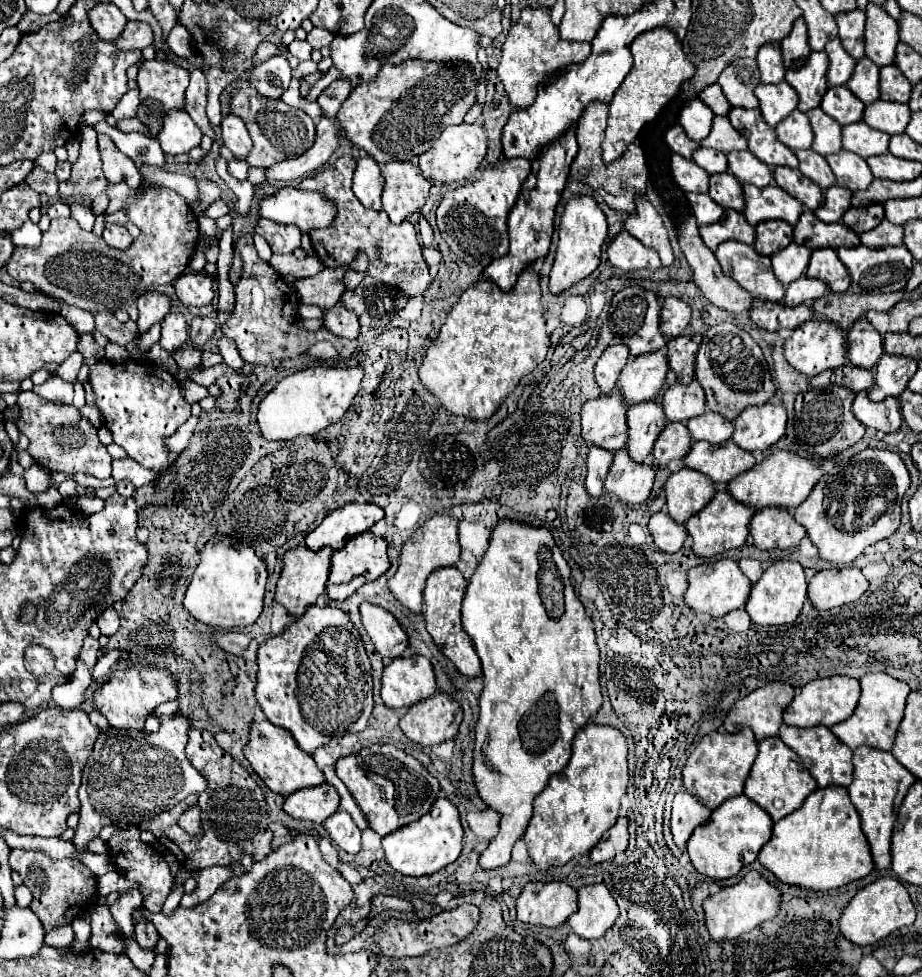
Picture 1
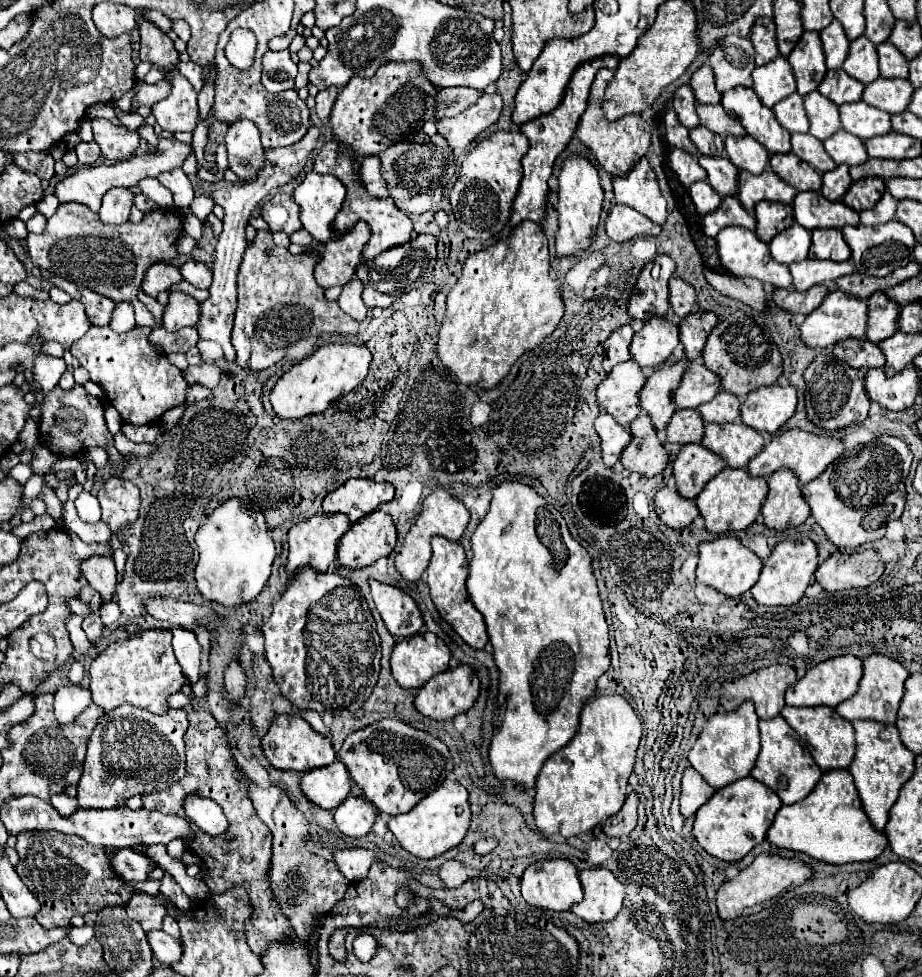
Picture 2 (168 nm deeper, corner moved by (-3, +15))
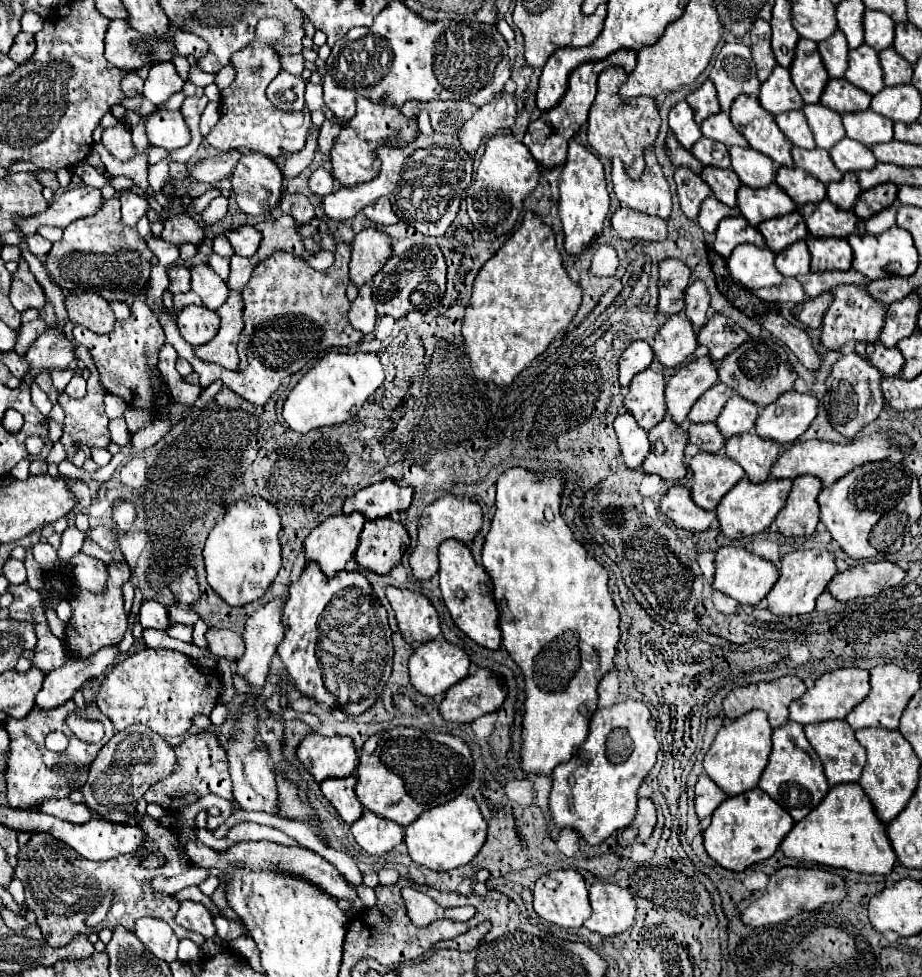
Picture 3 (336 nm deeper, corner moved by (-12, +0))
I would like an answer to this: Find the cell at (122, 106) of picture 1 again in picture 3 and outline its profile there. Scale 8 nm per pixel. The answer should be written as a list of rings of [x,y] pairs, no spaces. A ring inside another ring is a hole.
[[[205,95],[201,99],[199,97],[187,97],[183,101],[183,105],[181,105],[181,115],[183,115],[185,123],[191,127],[191,131],[195,131],[195,133],[199,131],[197,129],[199,127],[199,117],[201,117],[205,105],[207,105],[207,97]]]

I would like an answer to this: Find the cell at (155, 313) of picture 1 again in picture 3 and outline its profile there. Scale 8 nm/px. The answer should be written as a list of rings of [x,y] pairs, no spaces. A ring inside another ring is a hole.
[[[173,267],[169,269],[169,293],[187,293],[189,287],[189,269],[187,267]]]

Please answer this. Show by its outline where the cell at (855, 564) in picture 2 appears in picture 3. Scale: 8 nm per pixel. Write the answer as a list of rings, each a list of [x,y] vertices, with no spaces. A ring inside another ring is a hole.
[[[889,561],[859,563],[843,573],[837,573],[827,591],[837,601],[851,601],[855,597],[871,597],[881,591],[895,587],[905,577],[905,571]]]

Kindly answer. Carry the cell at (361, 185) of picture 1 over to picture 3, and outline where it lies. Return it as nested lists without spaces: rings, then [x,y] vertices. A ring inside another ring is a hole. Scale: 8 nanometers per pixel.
[[[387,197],[377,199],[373,205],[365,207],[365,209],[363,209],[363,213],[365,213],[365,215],[367,215],[367,219],[371,219],[373,223],[393,225],[393,223],[397,223],[397,221],[399,221],[399,219],[397,219],[397,215],[395,215],[395,211],[391,209],[391,203],[389,203],[389,199],[387,199]]]

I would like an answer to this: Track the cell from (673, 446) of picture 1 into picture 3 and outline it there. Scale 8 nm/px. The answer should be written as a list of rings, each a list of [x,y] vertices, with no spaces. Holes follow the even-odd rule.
[[[695,423],[689,427],[689,443],[705,453],[719,453],[725,445],[725,437],[719,433],[715,423]]]

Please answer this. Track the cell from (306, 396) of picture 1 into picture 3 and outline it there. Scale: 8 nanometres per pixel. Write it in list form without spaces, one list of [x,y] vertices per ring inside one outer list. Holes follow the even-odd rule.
[[[327,353],[305,377],[291,389],[283,405],[285,423],[297,433],[309,433],[311,429],[337,425],[351,417],[351,409],[361,405],[383,385],[383,367],[373,353]]]

